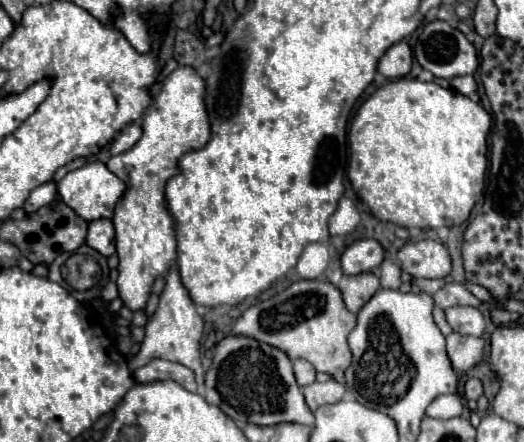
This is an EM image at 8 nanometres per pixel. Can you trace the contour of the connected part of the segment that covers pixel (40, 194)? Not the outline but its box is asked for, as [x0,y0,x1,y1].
[24,182,57,214]

